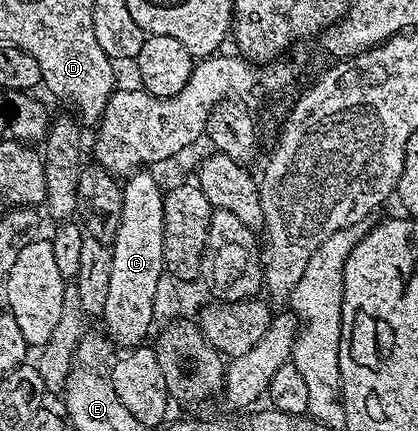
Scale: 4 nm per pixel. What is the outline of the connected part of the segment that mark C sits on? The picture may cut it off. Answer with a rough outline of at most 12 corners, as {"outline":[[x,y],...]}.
{"outline":[[122,184],[100,317],[126,350],[155,327],[164,274],[164,188]]}

